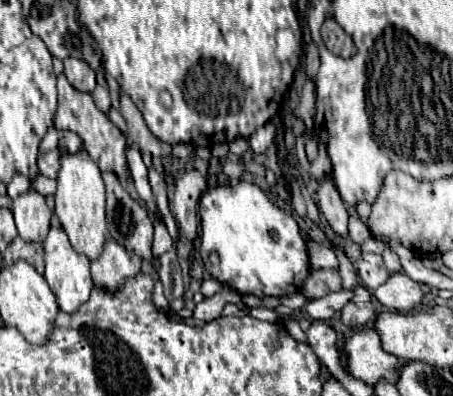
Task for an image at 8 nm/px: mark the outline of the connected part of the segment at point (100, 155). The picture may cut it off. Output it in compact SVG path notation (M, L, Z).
M59 74L57 82L59 90L59 106L55 114L55 128L57 130L71 130L79 138L83 138L85 150L91 154L91 158L97 162L101 170L111 170L117 176L127 176L127 160L125 160L125 136L121 134L119 128L115 128L107 116L93 104L91 94L87 92L77 92L63 74Z

